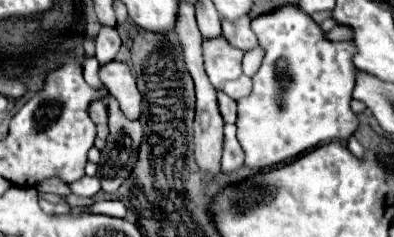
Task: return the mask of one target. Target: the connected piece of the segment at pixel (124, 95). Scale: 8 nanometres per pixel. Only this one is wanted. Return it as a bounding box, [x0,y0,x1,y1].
[100,61,142,121]

